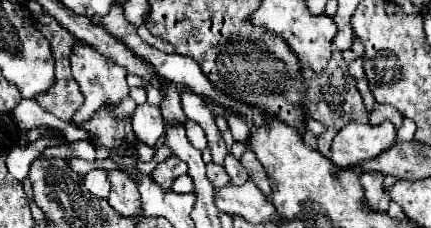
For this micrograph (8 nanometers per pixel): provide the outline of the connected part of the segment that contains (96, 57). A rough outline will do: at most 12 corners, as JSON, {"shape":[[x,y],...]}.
{"shape":[[89,45],[71,69],[85,98],[73,127],[129,95],[127,71]]}

